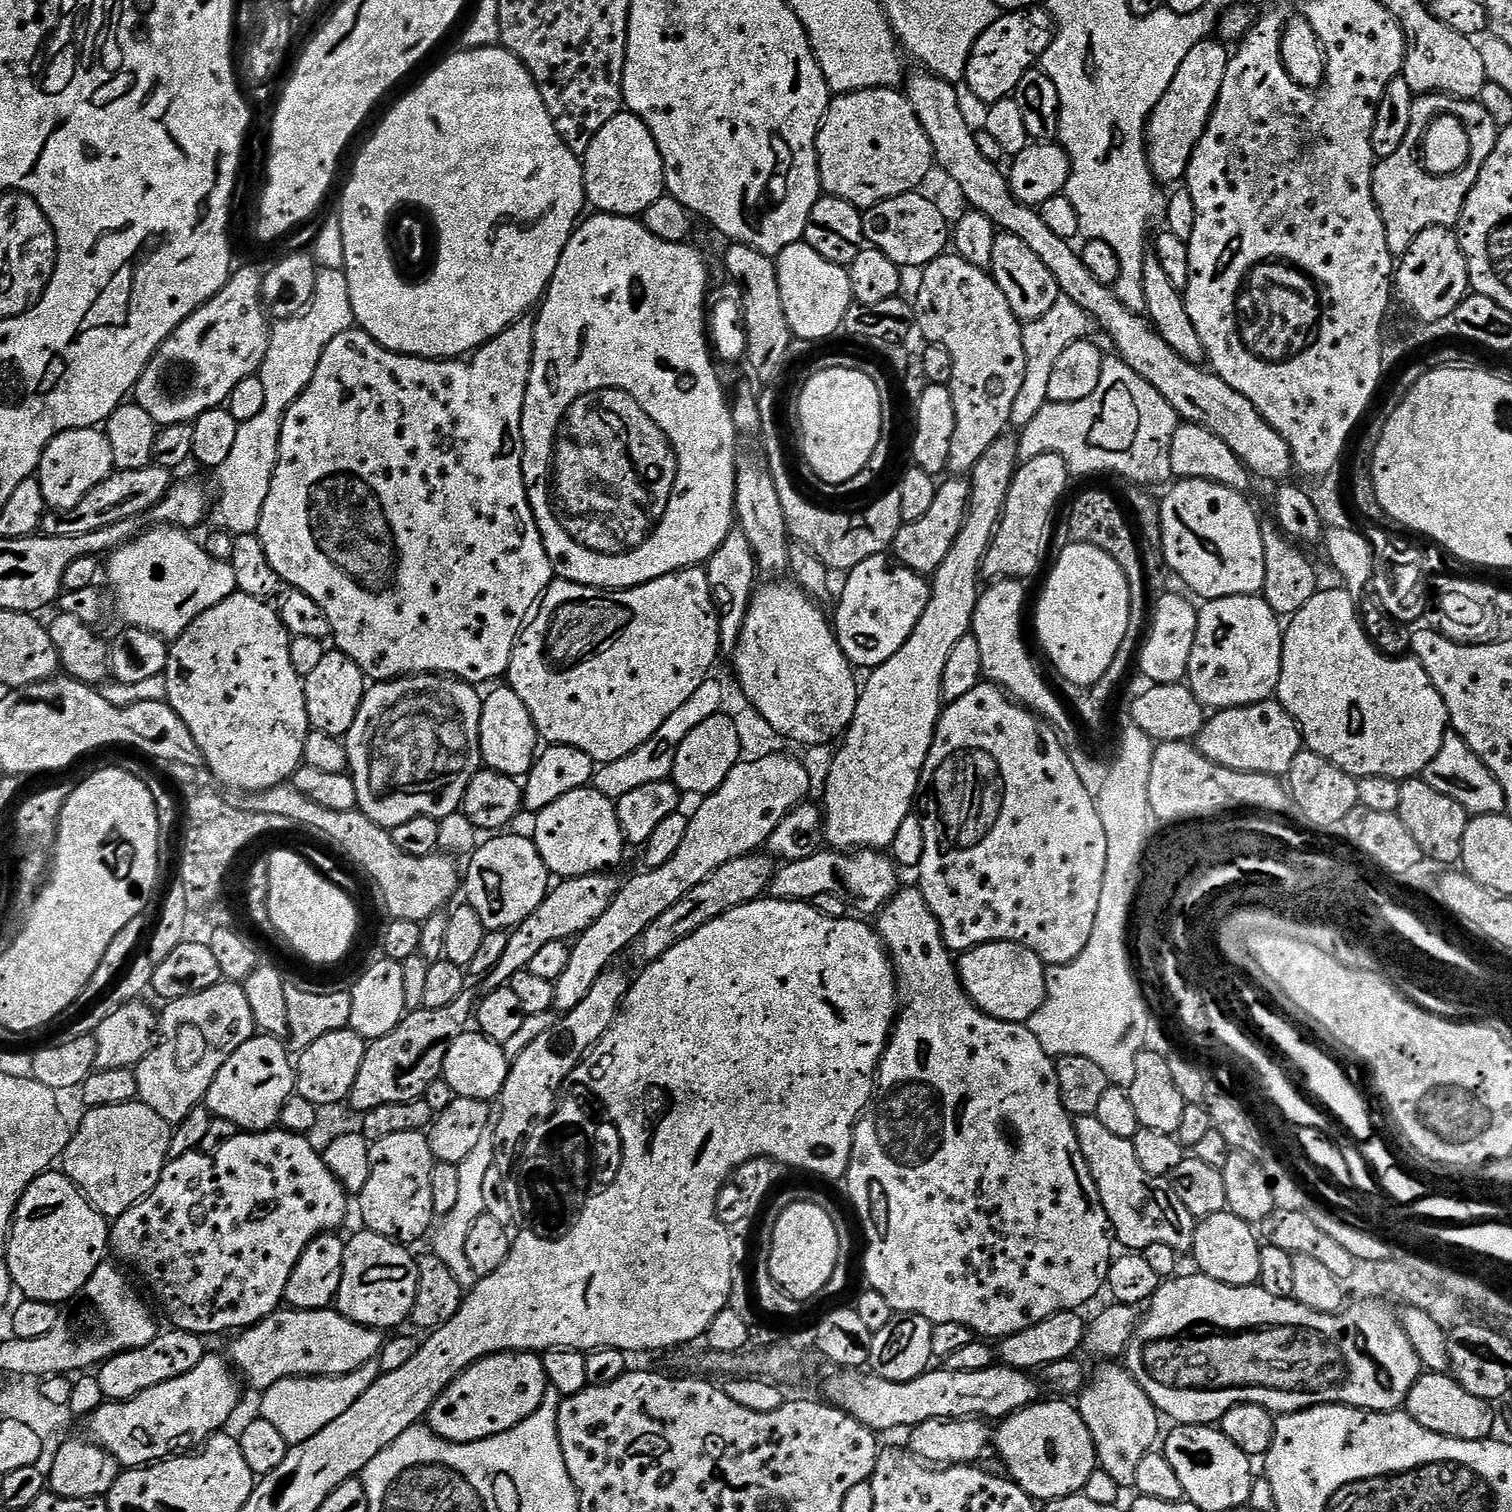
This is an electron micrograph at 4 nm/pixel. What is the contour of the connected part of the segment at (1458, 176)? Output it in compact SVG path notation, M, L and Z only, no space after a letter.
M1456 100L1461 110L1462 126L1469 134L1469 160L1456 173L1439 178L1429 175L1421 163L1421 133L1413 130L1406 134L1402 146L1394 150L1394 154L1383 157L1373 167L1372 189L1374 202L1380 211L1382 222L1386 226L1386 246L1390 246L1393 257L1399 258L1406 254L1406 250L1427 228L1455 229L1460 223L1462 206L1474 186L1478 182L1478 174L1482 166L1486 166L1486 158L1494 154L1494 146L1498 142L1501 129L1490 118L1486 106L1475 100Z

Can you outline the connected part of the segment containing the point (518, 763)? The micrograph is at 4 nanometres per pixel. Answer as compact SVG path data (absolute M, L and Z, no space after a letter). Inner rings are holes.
M501 686L483 697L480 719L480 759L487 767L507 776L523 778L528 775L538 755L538 733L530 718L530 710L522 706L522 698L514 690Z

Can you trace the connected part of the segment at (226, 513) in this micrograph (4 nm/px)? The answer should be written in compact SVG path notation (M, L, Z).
M321 267L316 273L314 294L310 302L297 316L277 320L268 333L268 349L260 364L259 377L266 393L266 402L261 412L250 422L240 425L238 438L230 450L226 462L215 469L216 484L220 487L220 501L210 508L210 520L231 534L247 535L259 529L262 506L266 494L270 494L270 482L274 478L278 446L282 434L282 422L288 407L310 386L314 370L322 358L322 350L338 338L338 334L349 332L356 324L356 315L350 306L350 286L343 267Z

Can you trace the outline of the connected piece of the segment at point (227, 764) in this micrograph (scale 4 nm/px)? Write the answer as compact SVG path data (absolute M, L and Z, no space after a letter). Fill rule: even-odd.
M235 591L222 602L218 602L218 606L206 610L171 645L168 653L168 670L164 673L164 677L168 691L167 704L177 712L182 721L186 722L187 729L190 730L194 741L198 742L198 746L201 747L202 754L205 756L207 771L212 771L217 785L225 784L228 788L237 788L240 794L265 792L291 781L293 774L304 763L304 747L310 731L306 714L304 681L294 670L294 665L290 663L290 637L287 630L284 629L283 622L280 621L280 615L276 613L276 609L271 603L247 596L245 592Z

